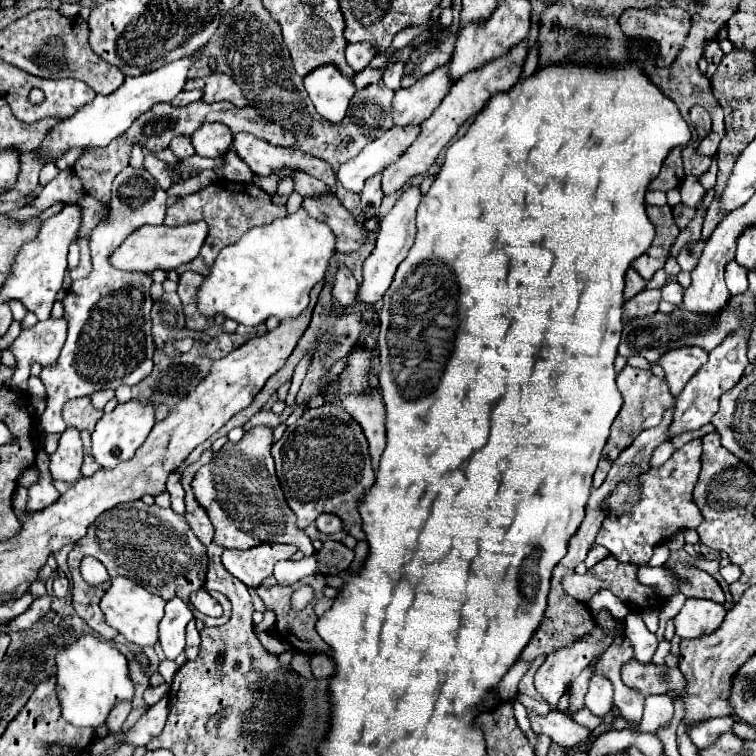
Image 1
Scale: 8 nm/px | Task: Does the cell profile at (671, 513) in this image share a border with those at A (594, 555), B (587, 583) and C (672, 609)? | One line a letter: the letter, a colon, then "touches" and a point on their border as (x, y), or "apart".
A: touches (603, 547)
B: touches (637, 576)
C: touches (671, 596)

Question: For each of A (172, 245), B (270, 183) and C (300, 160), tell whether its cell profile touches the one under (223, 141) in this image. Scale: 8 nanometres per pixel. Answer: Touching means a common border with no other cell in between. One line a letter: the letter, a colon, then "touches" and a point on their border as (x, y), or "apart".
A: apart
B: apart
C: touches (232, 141)

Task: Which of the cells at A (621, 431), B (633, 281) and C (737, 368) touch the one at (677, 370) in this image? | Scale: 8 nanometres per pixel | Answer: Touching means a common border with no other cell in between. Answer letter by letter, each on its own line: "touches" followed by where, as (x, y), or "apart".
A: touches (669, 388)
B: apart
C: touches (693, 374)

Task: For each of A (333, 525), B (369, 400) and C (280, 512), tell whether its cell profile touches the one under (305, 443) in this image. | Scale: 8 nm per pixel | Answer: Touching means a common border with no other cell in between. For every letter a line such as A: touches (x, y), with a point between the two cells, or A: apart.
A: touches (333, 513)
B: touches (362, 430)
C: touches (282, 489)

